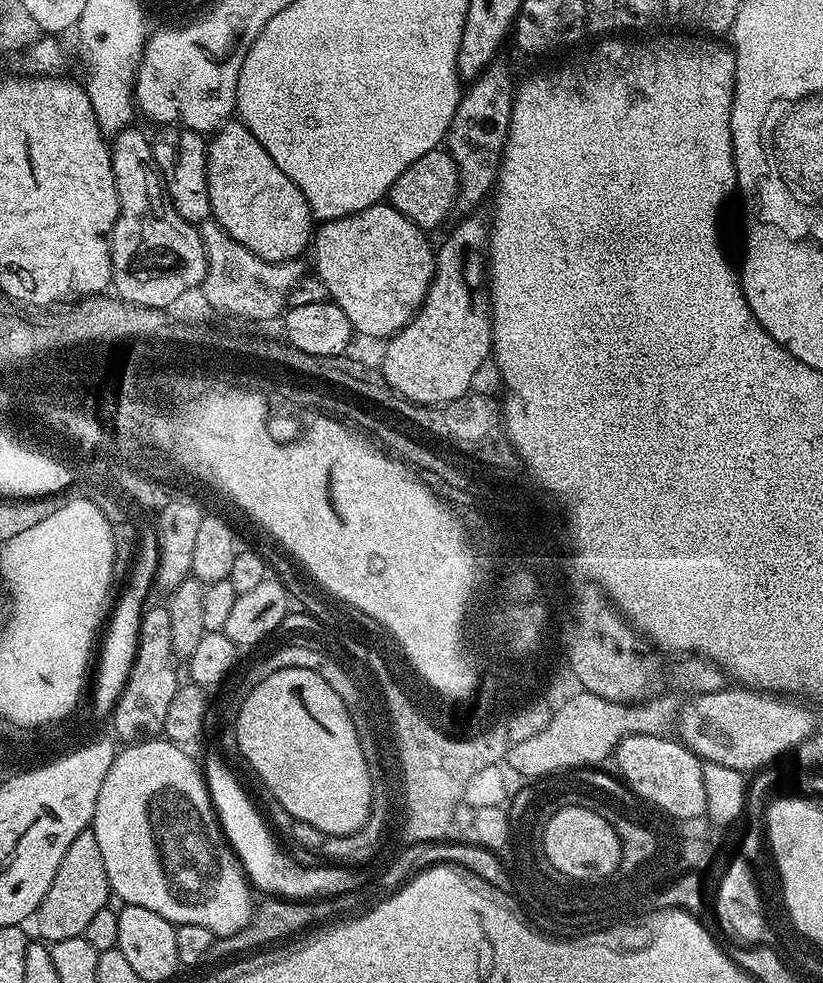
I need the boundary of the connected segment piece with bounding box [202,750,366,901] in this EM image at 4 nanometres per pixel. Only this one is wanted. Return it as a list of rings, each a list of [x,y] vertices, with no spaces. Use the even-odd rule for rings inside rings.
[[[216,750],[207,754],[202,760],[204,780],[207,782],[208,793],[211,794],[212,806],[219,818],[224,836],[229,843],[234,843],[236,856],[244,868],[249,883],[255,888],[264,891],[264,894],[293,900],[314,900],[317,898],[331,898],[337,895],[347,895],[354,892],[366,880],[362,872],[352,873],[337,865],[322,865],[304,868],[294,864],[278,848],[275,835],[255,804],[248,798],[241,784],[233,772],[224,762],[225,757]],[[274,837],[274,838],[273,838]],[[240,845],[240,847],[239,847]]]

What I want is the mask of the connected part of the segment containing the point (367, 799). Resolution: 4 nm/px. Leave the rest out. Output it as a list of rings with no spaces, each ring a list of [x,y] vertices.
[[[286,667],[278,670],[274,674],[270,674],[264,682],[259,682],[254,686],[248,694],[246,694],[245,701],[242,702],[241,708],[238,710],[236,732],[237,732],[237,746],[239,755],[244,755],[244,760],[250,767],[256,771],[256,776],[261,781],[259,782],[263,787],[268,788],[270,794],[274,796],[282,806],[286,808],[296,819],[302,822],[308,822],[311,826],[317,827],[318,830],[324,832],[326,835],[352,835],[358,829],[363,827],[367,822],[368,816],[371,814],[371,798],[374,787],[373,769],[368,768],[366,758],[363,757],[362,746],[359,745],[358,732],[355,730],[356,720],[349,705],[342,702],[342,698],[334,694],[334,690],[330,688],[313,670],[306,669],[292,669]]]

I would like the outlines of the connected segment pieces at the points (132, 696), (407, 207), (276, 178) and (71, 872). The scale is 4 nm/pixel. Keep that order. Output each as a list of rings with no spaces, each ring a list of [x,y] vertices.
[[[149,607],[140,617],[140,633],[136,643],[136,657],[124,689],[116,699],[116,706],[110,713],[112,728],[124,742],[136,742],[141,738],[159,733],[166,722],[170,702],[178,687],[176,680],[178,661],[172,652],[170,642],[170,614],[167,607]]]
[[[443,147],[430,150],[422,154],[392,183],[386,200],[398,214],[410,218],[414,226],[425,230],[436,228],[448,214],[452,214],[456,204],[456,191],[458,190],[458,170],[454,166],[452,155]]]
[[[229,122],[207,141],[208,145],[208,189],[210,190],[211,219],[217,220],[246,250],[258,254],[271,264],[285,264],[288,260],[298,260],[309,251],[310,241],[314,236],[314,217],[308,209],[306,198],[278,166],[274,166],[274,158],[262,150],[258,138],[250,134],[245,124]]]
[[[91,830],[82,831],[74,842],[70,842],[66,854],[62,854],[58,874],[54,874],[54,882],[50,882],[50,890],[46,890],[46,898],[42,898],[40,909],[35,914],[34,925],[40,931],[39,939],[53,945],[66,938],[85,935],[94,914],[106,908],[109,893],[106,865],[102,862],[98,838],[94,838]]]

